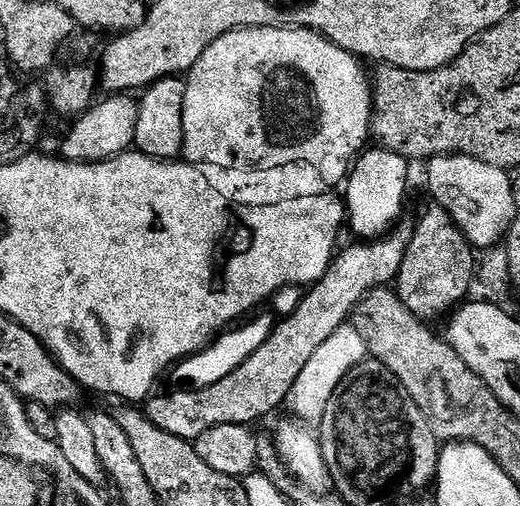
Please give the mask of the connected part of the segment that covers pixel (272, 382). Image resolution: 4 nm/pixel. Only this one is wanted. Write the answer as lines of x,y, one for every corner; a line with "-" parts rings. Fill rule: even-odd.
395,229
385,236
377,237
367,241
362,246
350,246
347,250
339,249
335,253
330,267
324,272
324,276
319,282
313,283
305,291
302,303
287,316
279,321
274,330
268,336
264,344
260,345
243,363
228,376
220,380
219,383
202,389
178,388
175,394
166,394
163,398
151,397
145,403
144,413
152,420
152,424
159,426
164,432
168,432
177,438
193,440
199,438
208,428
216,428
220,424
236,424
237,426
250,426
258,422
261,418
269,416
273,410
278,410
287,405
290,393
294,387
294,382
304,372
304,367
312,356
316,356
316,348
336,332
336,328
347,325
348,319
353,315
359,302
367,297
374,290
381,290
389,287
397,279
400,272
400,264
404,264
404,252
410,242
411,231

